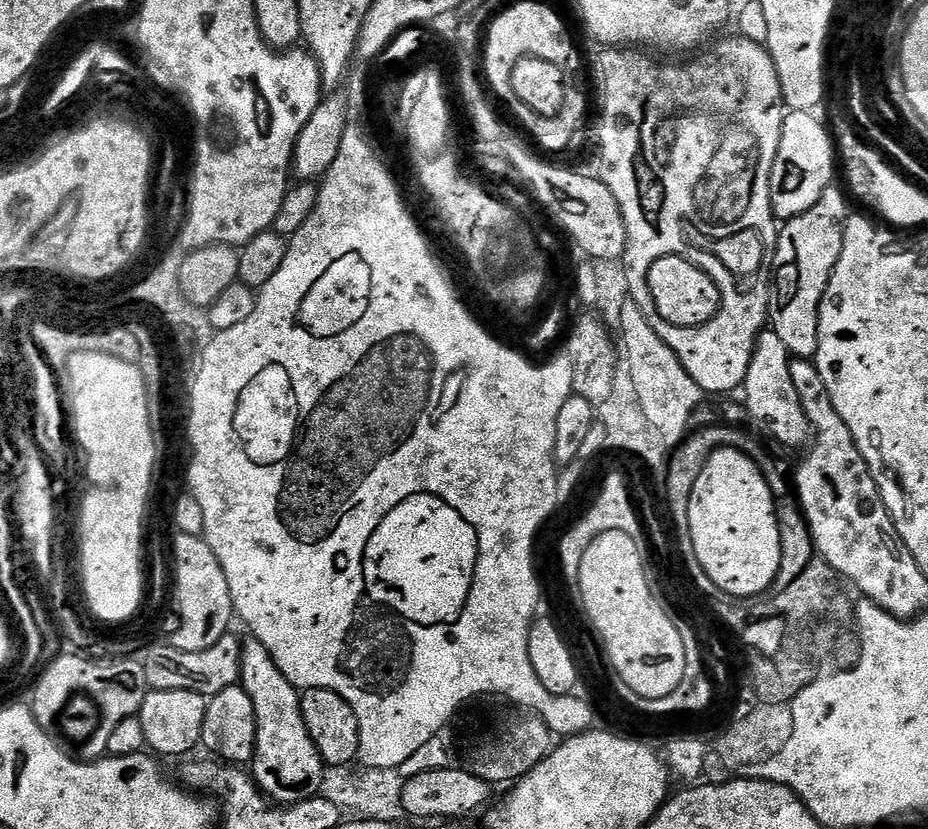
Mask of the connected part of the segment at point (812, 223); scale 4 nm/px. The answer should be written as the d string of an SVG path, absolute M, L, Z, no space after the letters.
M841 188L826 189L806 214L783 221L776 238L776 256L772 259L772 282L768 290L768 318L770 328L782 338L792 358L812 360L818 350L818 310L830 274L842 254L844 228L850 215L849 197Z

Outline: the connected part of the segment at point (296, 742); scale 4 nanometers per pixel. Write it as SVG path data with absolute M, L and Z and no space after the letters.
M245 639L240 646L240 687L250 694L256 719L256 753L250 761L250 775L269 801L291 806L317 795L326 765L302 722L300 692L278 670L270 650L262 642Z

